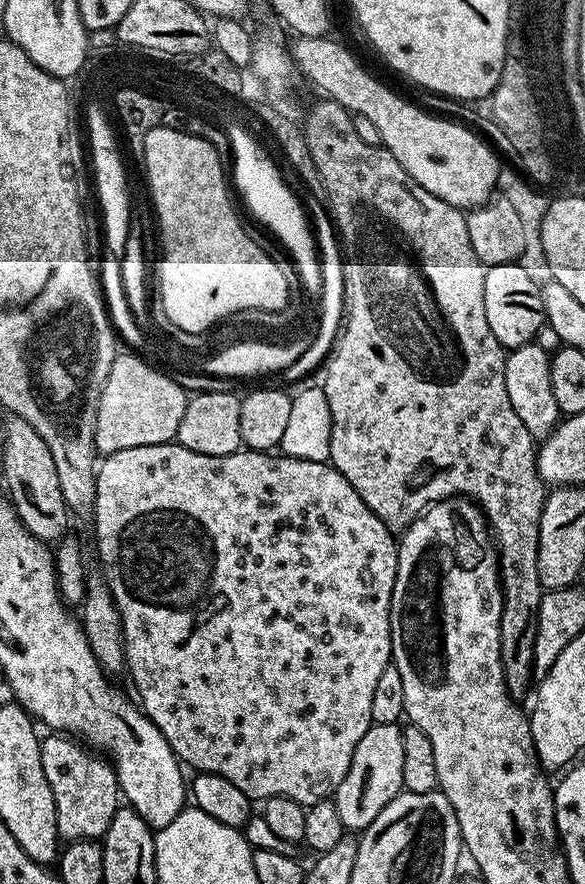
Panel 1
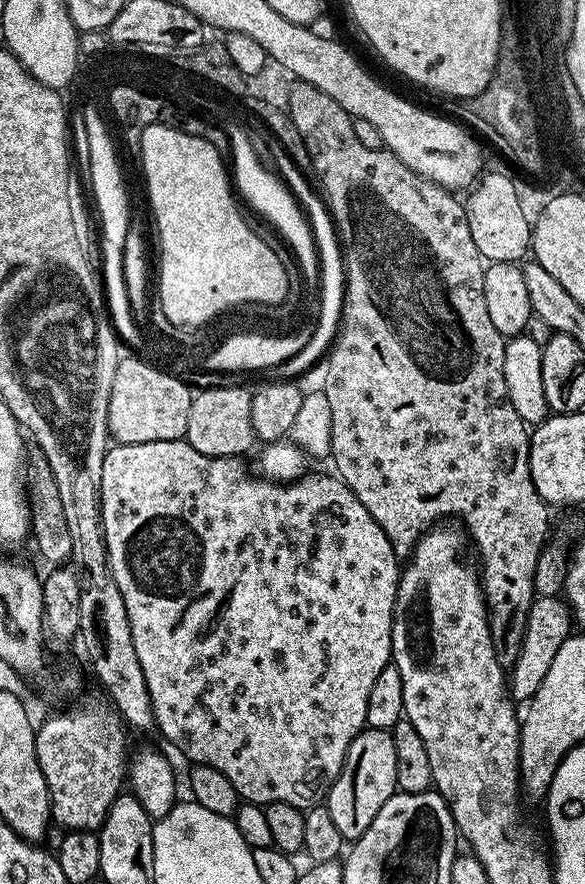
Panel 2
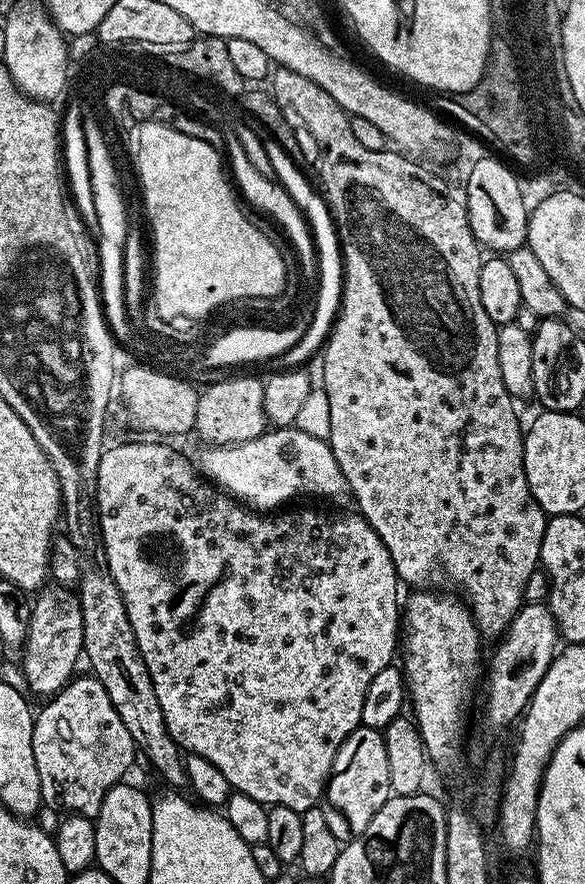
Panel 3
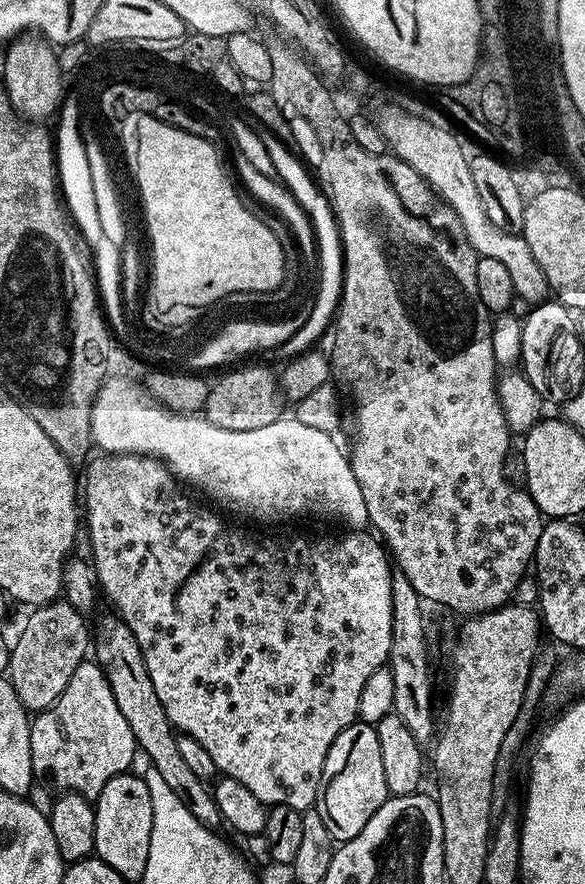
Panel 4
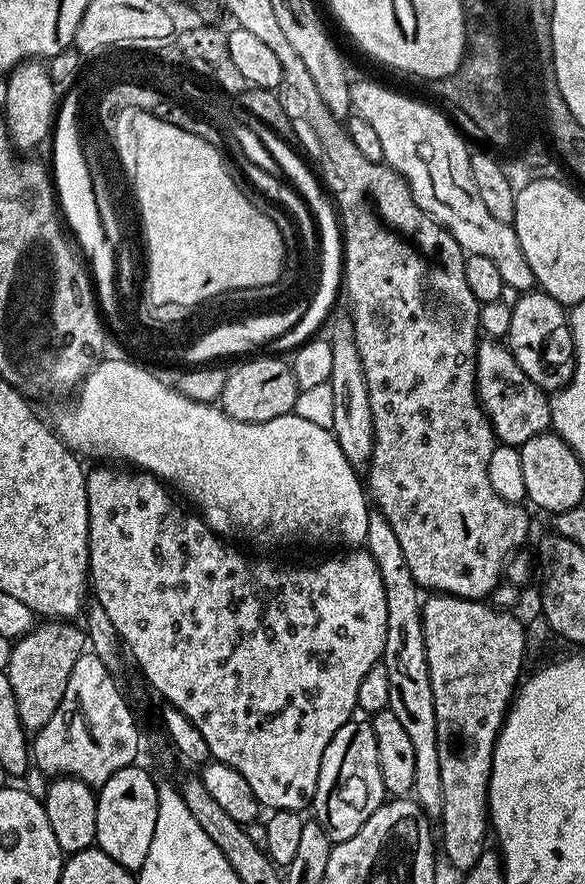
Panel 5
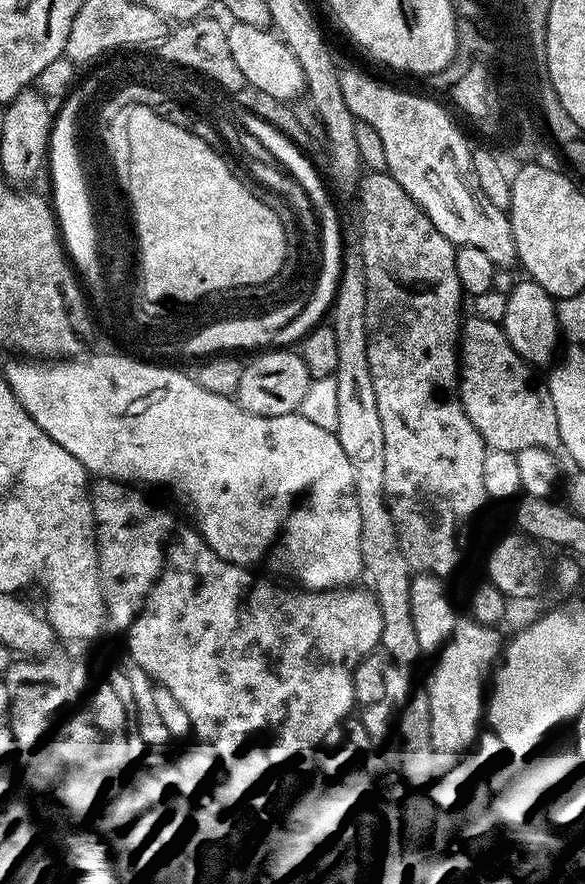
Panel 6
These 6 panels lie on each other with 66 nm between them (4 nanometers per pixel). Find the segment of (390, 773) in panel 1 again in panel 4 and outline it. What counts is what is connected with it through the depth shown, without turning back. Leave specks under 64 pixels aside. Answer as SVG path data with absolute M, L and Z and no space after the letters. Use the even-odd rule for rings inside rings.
M363 722L346 726L330 746L324 763L320 783L318 811L333 841L343 842L354 838L374 818L374 814L390 793L386 786L386 774L382 770L382 749L378 746L375 727Z

